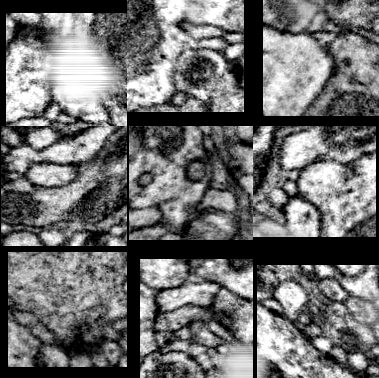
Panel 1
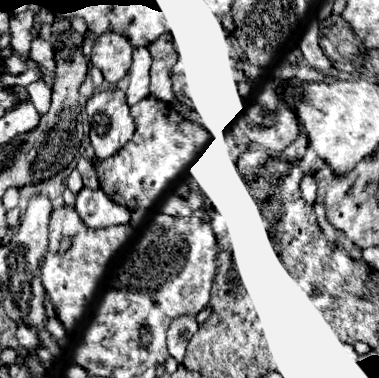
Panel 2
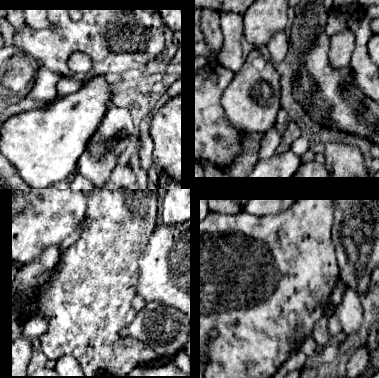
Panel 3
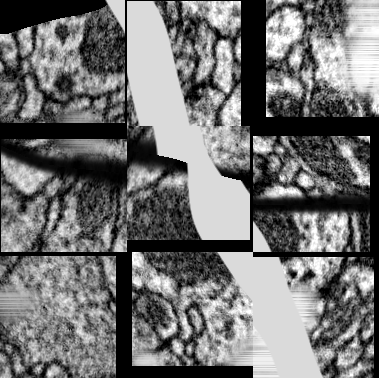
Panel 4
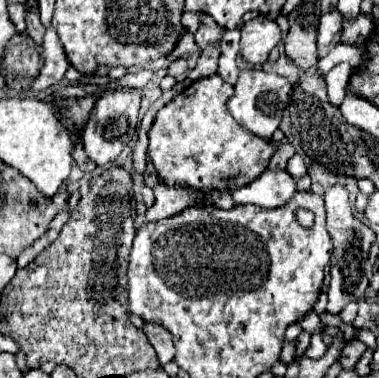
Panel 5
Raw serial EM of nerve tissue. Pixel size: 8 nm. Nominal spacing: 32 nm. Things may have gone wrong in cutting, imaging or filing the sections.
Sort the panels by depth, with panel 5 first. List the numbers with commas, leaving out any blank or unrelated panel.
5, 2, 4, 1, 3

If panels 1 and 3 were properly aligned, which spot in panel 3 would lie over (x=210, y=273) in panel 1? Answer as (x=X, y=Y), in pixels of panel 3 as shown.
(x=250, y=65)

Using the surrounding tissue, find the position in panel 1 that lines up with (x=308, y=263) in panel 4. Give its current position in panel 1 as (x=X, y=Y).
(x=285, y=353)

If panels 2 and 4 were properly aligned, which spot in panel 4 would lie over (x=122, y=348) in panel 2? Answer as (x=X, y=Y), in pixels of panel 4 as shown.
(x=221, y=332)

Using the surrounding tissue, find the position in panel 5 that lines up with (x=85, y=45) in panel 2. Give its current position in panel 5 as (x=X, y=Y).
(x=288, y=21)

